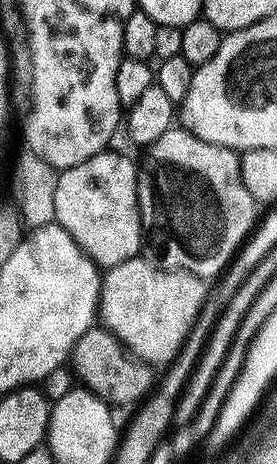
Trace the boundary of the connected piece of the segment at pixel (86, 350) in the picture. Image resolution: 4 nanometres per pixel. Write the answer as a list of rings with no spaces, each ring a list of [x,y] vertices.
[[[92,326],[74,344],[68,361],[77,383],[89,392],[105,400],[111,406],[134,404],[146,400],[156,384],[151,365],[130,355],[122,344],[106,331],[105,327]]]

